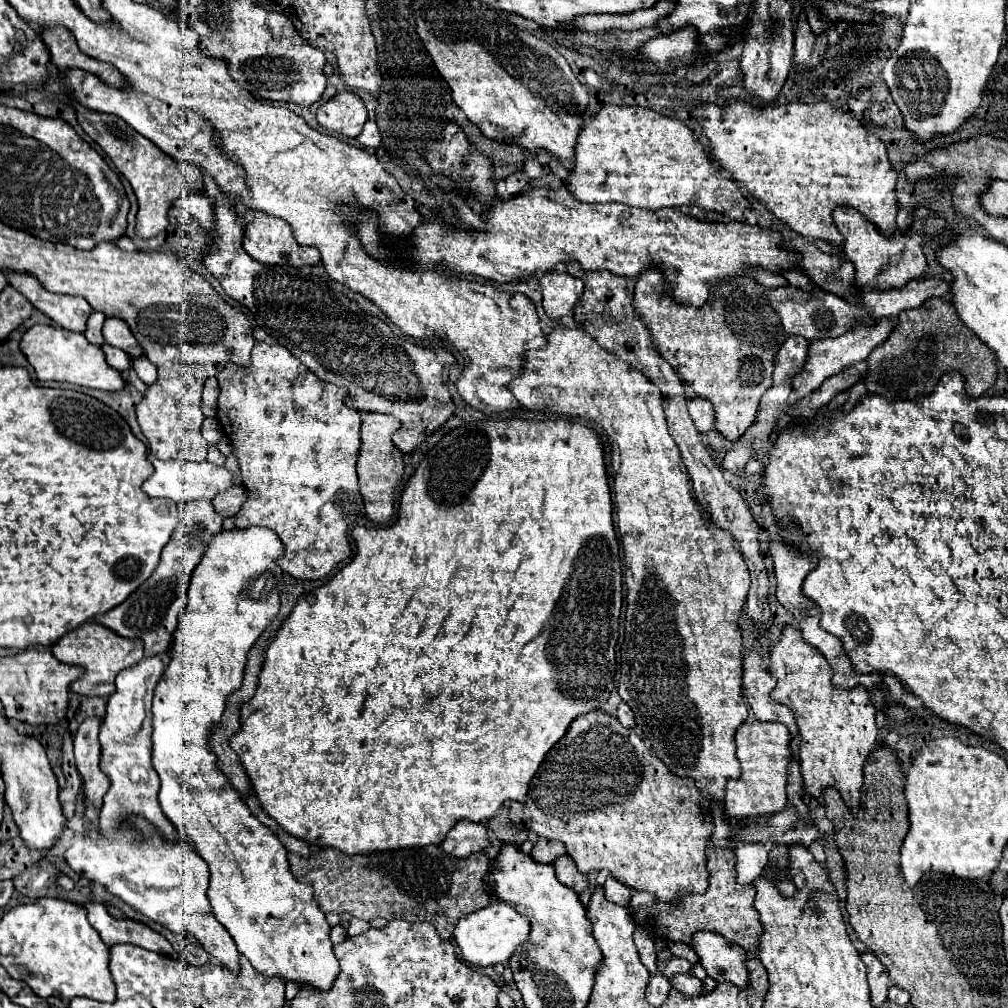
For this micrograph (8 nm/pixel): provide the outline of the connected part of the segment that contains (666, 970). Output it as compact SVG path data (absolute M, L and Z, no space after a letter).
M666 959L666 961L658 961L658 973L662 973L666 979L672 979L672 975L678 973L688 973L692 969L692 963L686 959Z

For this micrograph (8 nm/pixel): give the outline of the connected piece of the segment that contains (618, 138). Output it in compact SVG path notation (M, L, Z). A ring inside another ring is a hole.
M602 107L592 121L582 127L576 147L576 163L568 171L566 181L562 183L578 201L584 203L622 203L628 207L640 209L662 209L662 207L686 207L698 205L708 211L718 211L734 221L744 221L744 209L750 205L736 183L720 173L714 161L708 157L706 147L694 137L694 133L678 119L664 117L646 107Z

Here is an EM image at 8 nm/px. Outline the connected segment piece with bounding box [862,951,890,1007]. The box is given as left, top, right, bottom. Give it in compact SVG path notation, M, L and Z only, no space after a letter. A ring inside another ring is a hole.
M868 951L862 955L862 961L868 969L868 983L870 983L870 995L872 995L872 1005L880 1007L888 999L888 989L890 989L890 977L886 967Z

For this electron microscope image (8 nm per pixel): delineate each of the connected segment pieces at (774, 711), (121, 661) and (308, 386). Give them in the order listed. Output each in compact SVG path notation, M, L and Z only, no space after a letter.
M754 645L744 657L744 673L742 673L742 689L748 699L752 713L759 721L780 721L788 727L792 739L798 733L798 725L794 719L794 711L772 701L770 691L774 689L774 679L768 673L768 645Z
M88 621L70 633L66 633L62 639L58 639L52 645L52 653L56 659L70 663L70 665L82 665L86 671L82 677L78 677L72 683L72 691L80 695L100 695L100 697L110 697L114 691L114 679L116 675L124 669L130 667L132 663L140 661L144 657L144 643L140 639L124 639L118 633L110 631L108 627Z
M256 343L248 367L228 363L216 379L220 385L218 421L234 445L234 455L248 491L248 501L236 515L236 527L270 527L286 547L286 553L280 557L282 571L298 579L322 579L340 561L350 557L350 525L366 515L356 475L356 459L362 445L360 411L346 405L346 389L318 379L300 359L288 349L282 349L282 345Z

